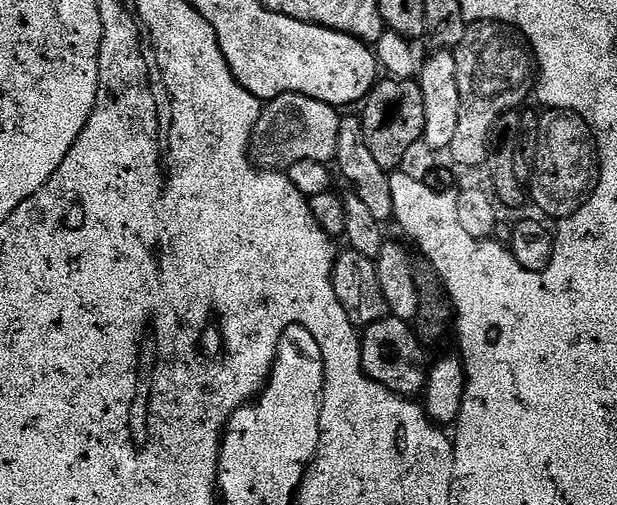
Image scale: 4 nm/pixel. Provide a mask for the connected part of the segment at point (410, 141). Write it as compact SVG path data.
M381 79L363 101L363 108L364 141L366 146L370 146L370 154L374 154L378 166L386 170L399 169L406 150L424 138L426 102L419 83L415 79Z

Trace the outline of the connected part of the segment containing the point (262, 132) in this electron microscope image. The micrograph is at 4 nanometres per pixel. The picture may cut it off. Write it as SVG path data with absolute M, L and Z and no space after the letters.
M301 92L282 94L267 101L252 132L250 152L255 163L264 170L286 170L294 166L294 162L313 160L328 164L335 161L342 119L341 113L336 112L339 111L333 105L303 96Z

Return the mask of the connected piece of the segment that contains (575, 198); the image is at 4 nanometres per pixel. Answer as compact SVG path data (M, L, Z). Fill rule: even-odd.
M552 110L547 115L544 133L540 136L540 153L536 156L536 173L532 176L532 184L530 180L530 200L545 212L545 217L553 216L553 221L559 222L579 210L592 195L598 179L598 149L592 127L578 113Z

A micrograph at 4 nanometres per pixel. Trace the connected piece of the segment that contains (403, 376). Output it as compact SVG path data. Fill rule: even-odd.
M389 314L385 320L379 320L374 324L369 324L362 332L362 364L364 373L374 382L378 382L383 388L388 388L405 398L416 398L428 387L428 374L430 371L430 359L424 351L425 345L419 336L416 335L416 329L409 321L399 320L397 316Z

